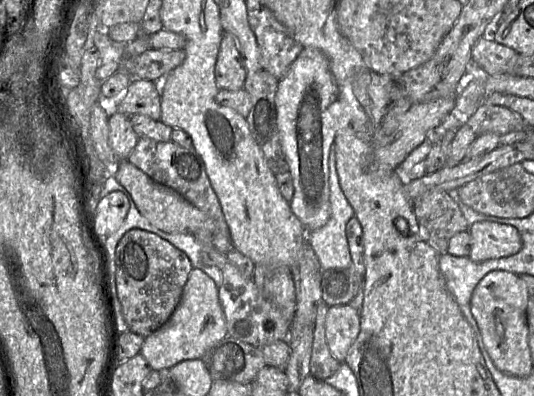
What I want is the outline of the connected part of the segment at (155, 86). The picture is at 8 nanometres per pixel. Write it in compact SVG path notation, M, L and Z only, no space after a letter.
M148 79L131 80L117 100L100 95L98 102L108 117L118 111L127 116L141 114L153 120L161 119L161 82Z

